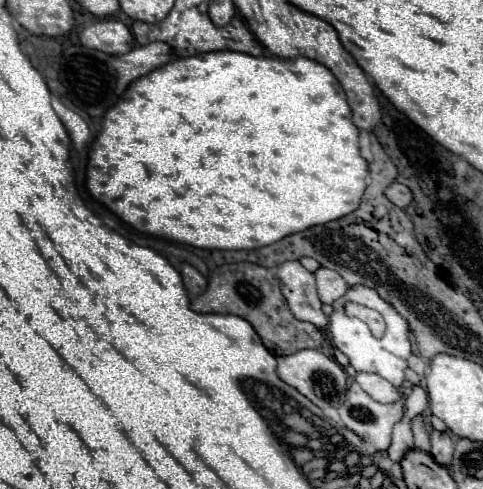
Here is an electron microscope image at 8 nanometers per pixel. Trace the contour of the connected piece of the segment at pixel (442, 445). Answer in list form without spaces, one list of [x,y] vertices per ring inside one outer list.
[[[432,430],[430,442],[432,442],[430,454],[436,458],[436,462],[440,462],[442,466],[450,466],[452,454],[454,454],[454,442],[452,442],[452,438],[446,432]]]

